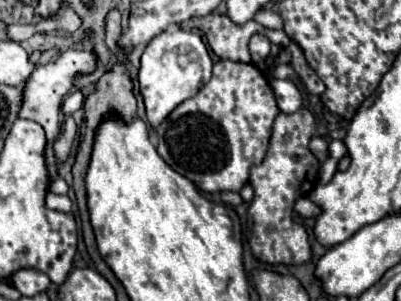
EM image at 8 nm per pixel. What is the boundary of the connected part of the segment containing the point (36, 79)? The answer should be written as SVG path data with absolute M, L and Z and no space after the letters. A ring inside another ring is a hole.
M67 49L63 51L57 59L49 61L47 65L39 65L31 77L27 79L27 83L23 85L23 107L19 111L19 117L23 119L31 119L37 121L43 129L45 129L45 137L47 137L47 149L45 149L45 161L47 161L47 173L51 177L51 181L55 181L59 177L57 173L57 157L53 151L53 143L59 135L59 121L57 121L57 109L61 111L61 99L65 97L65 93L75 85L75 79L79 75L87 75L93 73L97 67L97 55L93 51L83 51L83 49Z

